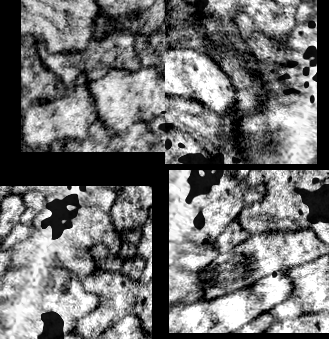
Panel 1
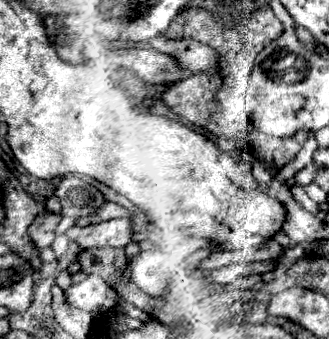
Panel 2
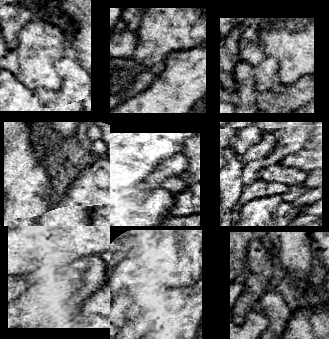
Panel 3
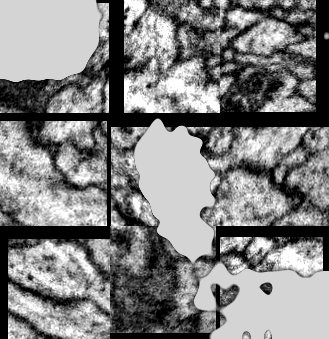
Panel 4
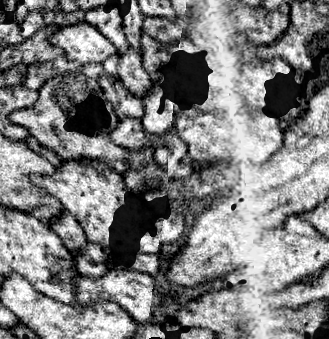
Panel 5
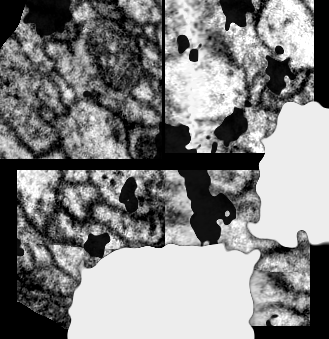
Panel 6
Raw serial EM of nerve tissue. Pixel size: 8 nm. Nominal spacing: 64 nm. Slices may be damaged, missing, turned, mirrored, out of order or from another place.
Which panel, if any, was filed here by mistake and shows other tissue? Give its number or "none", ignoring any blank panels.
2

